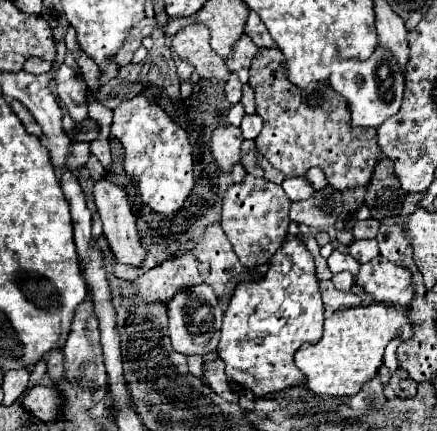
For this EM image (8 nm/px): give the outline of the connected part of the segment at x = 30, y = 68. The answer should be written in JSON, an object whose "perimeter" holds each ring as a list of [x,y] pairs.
{"perimeter":[[[29,57],[29,59],[25,61],[25,65],[23,65],[23,69],[25,69],[27,73],[33,73],[33,75],[37,75],[37,73],[47,73],[51,67],[53,67],[53,63],[43,61],[43,59],[39,59],[39,57]]]}

